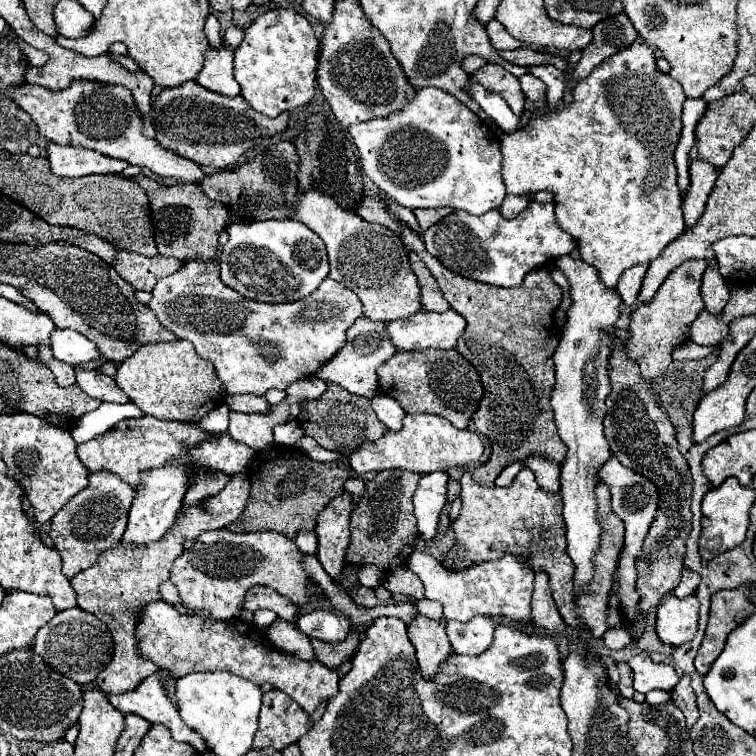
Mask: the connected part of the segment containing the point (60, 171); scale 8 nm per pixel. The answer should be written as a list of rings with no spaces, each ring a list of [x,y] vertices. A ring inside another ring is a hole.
[[[47,145],[51,171],[61,177],[83,177],[93,173],[115,173],[119,175],[129,163],[121,159],[111,159],[107,155],[99,155],[87,147],[71,147],[71,145]]]

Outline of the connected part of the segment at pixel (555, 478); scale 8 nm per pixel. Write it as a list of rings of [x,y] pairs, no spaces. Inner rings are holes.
[[[535,455],[535,459],[525,459],[525,467],[531,469],[537,477],[537,483],[541,489],[545,491],[559,491],[559,469],[555,467],[555,463],[547,463],[547,459],[539,459]]]

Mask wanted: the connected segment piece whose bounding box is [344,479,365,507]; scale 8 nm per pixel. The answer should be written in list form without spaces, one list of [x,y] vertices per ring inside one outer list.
[[[348,479],[344,484],[344,491],[353,495],[353,507],[357,505],[363,491],[365,490],[365,482],[361,479]]]

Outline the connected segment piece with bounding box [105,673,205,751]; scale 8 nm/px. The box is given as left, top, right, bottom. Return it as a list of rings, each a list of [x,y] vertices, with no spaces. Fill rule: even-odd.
[[[155,673],[139,683],[135,691],[127,691],[125,695],[105,695],[115,709],[121,713],[135,713],[141,715],[151,725],[165,725],[171,731],[171,737],[181,743],[193,745],[197,751],[205,751],[205,743],[189,729],[177,713],[177,707],[167,699],[163,689],[163,675]]]

